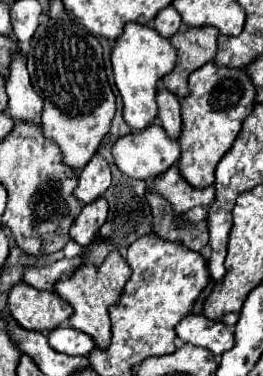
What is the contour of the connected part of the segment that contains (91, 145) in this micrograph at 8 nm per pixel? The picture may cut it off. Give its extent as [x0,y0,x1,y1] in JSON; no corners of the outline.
[27,19,115,203]

